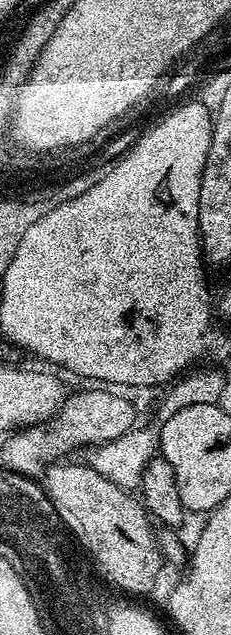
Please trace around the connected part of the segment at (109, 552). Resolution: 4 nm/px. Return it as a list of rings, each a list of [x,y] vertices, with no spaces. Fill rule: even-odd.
[[[55,461],[44,471],[44,495],[54,506],[53,514],[58,514],[63,525],[90,550],[99,573],[112,586],[119,587],[114,589],[127,596],[152,590],[164,568],[164,560],[155,528],[150,528],[152,519],[146,508],[131,492],[108,481],[89,464],[66,462],[70,461]]]

